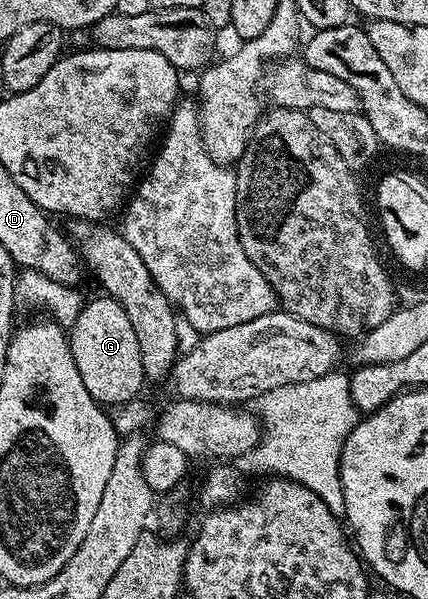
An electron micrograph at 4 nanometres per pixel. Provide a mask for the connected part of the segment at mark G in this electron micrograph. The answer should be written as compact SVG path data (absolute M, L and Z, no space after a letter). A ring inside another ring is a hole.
M98 294L93 301L82 303L81 313L75 318L67 332L71 354L75 358L75 366L79 366L79 378L83 378L83 386L87 386L87 394L102 406L125 404L142 395L141 387L147 384L143 370L143 358L139 358L139 341L135 338L135 329L131 326L131 318L127 318L127 310L119 306L109 296Z

